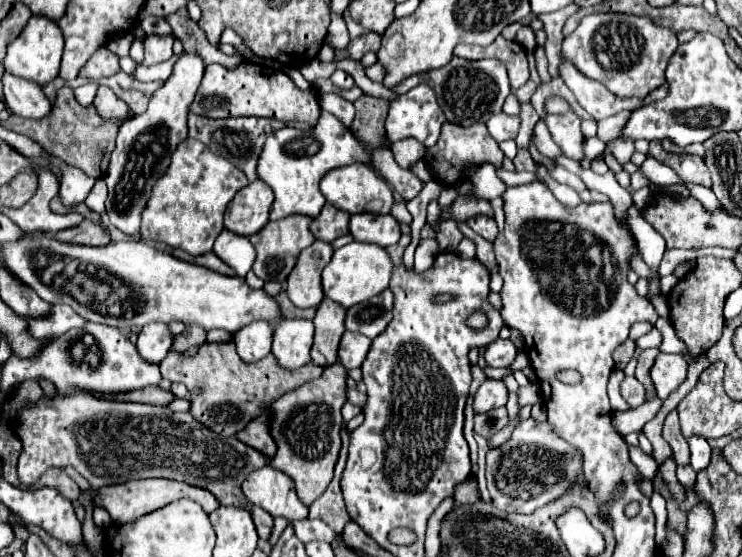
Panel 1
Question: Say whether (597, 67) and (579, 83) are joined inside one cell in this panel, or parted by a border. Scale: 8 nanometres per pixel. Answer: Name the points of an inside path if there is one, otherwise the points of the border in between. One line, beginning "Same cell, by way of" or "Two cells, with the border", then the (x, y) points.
Two cells, with the border (562, 53), (585, 76), (602, 82), (615, 96), (619, 98), (637, 97), (642, 99)

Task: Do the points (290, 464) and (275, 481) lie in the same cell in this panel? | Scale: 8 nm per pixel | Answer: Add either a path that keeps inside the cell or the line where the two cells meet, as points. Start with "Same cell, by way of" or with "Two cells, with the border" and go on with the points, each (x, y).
Two cells, with the border (269, 465), (280, 470), (282, 473), (288, 474), (293, 479), (298, 497), (301, 499), (301, 502), (304, 502), (309, 507)

